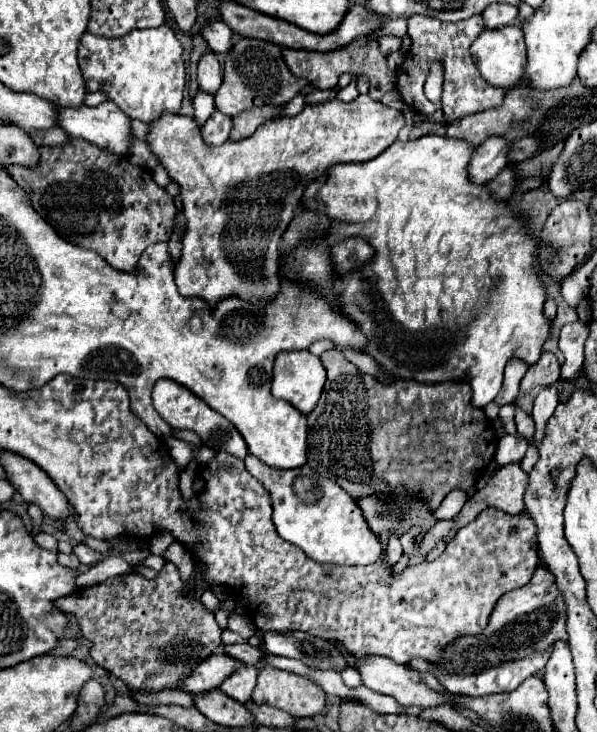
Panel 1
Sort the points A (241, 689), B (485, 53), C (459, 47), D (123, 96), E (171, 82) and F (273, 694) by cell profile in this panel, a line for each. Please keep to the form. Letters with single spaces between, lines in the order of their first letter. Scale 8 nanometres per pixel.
A
B
C
D E
F

